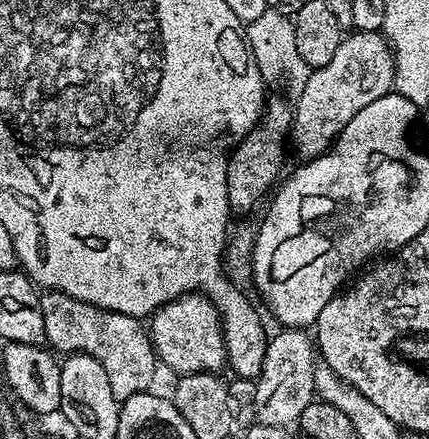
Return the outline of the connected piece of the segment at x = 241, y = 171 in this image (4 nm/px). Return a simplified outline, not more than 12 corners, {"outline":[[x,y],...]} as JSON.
{"outline":[[269,97],[266,113],[229,154],[228,205],[244,214],[285,173],[294,110]]}

